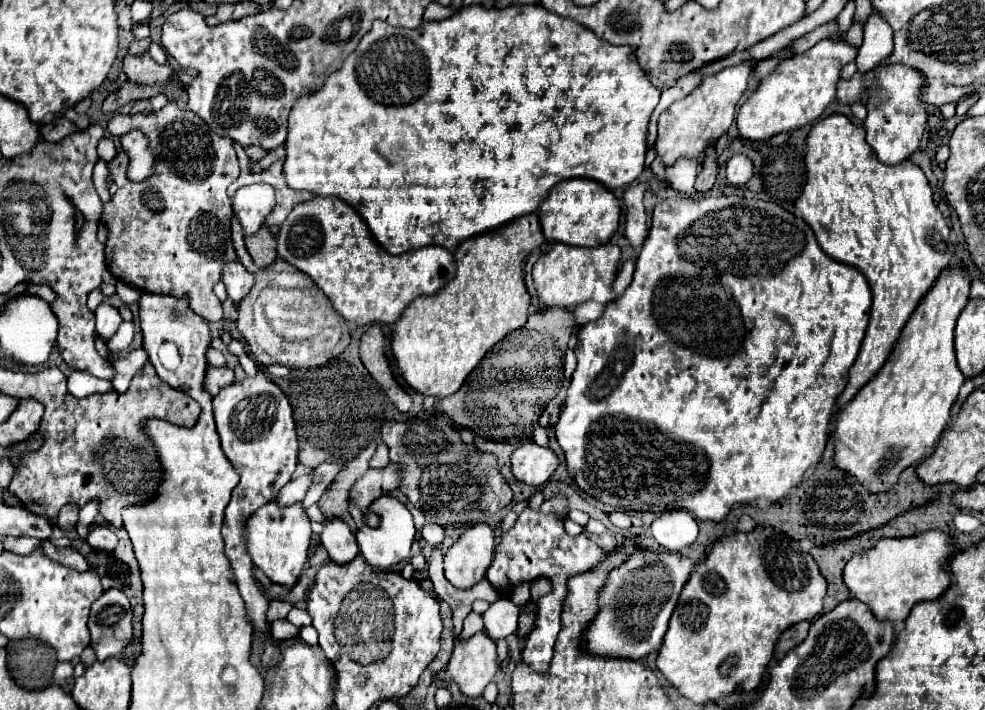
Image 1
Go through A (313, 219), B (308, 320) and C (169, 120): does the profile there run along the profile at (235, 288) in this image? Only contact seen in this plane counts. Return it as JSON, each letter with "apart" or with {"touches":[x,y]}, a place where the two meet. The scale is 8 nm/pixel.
{"A":"apart","B":{"touches":[251,274]},"C":{"touches":[225,265]}}

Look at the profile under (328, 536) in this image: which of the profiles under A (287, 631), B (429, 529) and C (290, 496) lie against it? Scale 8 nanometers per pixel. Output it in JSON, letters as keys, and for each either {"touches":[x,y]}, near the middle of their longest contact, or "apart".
{"A":"apart","B":"apart","C":"apart"}

